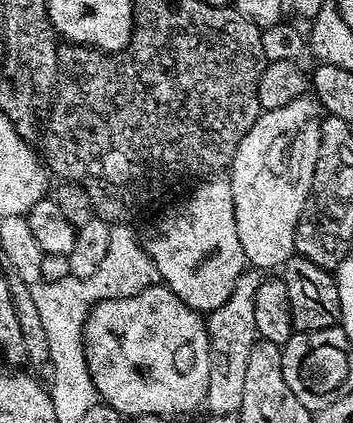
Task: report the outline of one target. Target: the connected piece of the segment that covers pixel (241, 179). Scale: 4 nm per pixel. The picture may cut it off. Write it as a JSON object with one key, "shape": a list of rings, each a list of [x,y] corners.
{"shape":[[[305,95],[296,98],[281,109],[262,112],[237,147],[228,173],[228,176],[230,175],[228,186],[233,195],[234,216],[241,248],[244,249],[247,262],[257,270],[281,268],[296,253],[295,227],[307,203],[308,193],[311,192],[320,153],[322,121],[325,116],[325,108],[317,96]]]}

